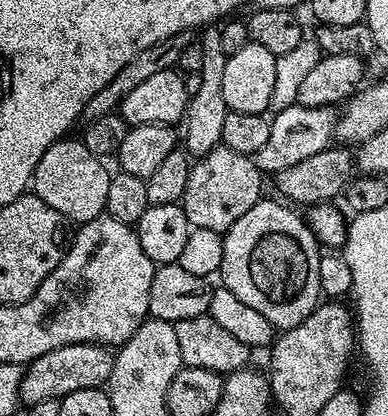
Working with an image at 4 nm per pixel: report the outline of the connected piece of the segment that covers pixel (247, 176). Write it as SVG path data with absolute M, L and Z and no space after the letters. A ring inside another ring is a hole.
M222 146L214 148L190 165L188 185L181 199L185 218L192 229L213 230L220 234L227 232L233 222L253 210L255 203L264 195L263 180L264 173L259 171L252 157L242 156Z

